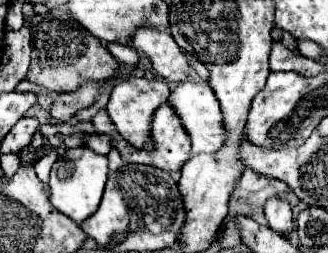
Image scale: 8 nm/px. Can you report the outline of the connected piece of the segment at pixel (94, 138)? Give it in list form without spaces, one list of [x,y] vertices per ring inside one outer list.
[[[90,134],[86,136],[86,144],[91,150],[100,155],[107,155],[111,149],[112,137],[103,134]]]

